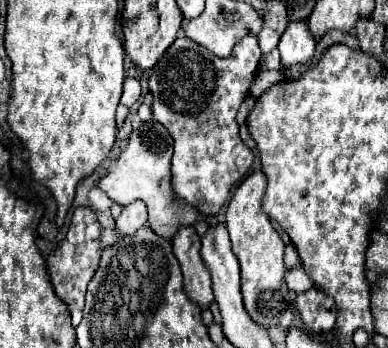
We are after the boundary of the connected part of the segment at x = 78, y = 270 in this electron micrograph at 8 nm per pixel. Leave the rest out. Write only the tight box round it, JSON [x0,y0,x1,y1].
[46,206,104,328]

